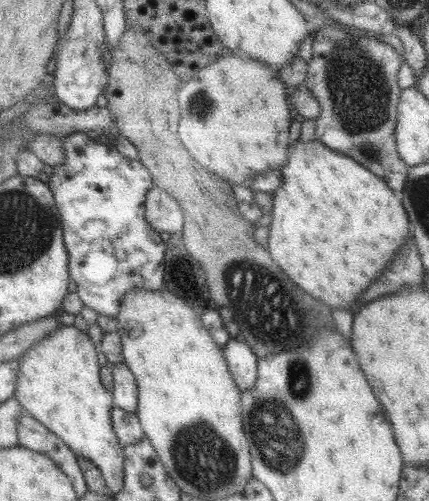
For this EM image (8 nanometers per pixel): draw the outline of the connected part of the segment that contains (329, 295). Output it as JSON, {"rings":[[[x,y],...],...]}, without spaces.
{"rings":[[[300,139],[292,141],[289,144],[286,163],[280,166],[278,170],[282,173],[282,180],[280,180],[280,185],[278,185],[276,190],[271,193],[273,207],[270,217],[272,219],[270,219],[270,225],[267,226],[268,240],[265,249],[269,252],[271,259],[275,261],[276,265],[290,277],[290,281],[294,281],[302,291],[306,291],[314,299],[330,305],[332,310],[346,309],[346,311],[350,311],[354,315],[358,311],[356,305],[354,305],[358,294],[362,294],[369,287],[369,284],[376,281],[381,272],[385,271],[386,264],[396,256],[397,250],[404,244],[405,238],[410,233],[408,217],[406,217],[406,212],[402,208],[401,201],[394,197],[390,187],[377,175],[370,173],[366,167],[362,167],[362,165],[350,159],[350,157],[324,146],[316,139],[308,142]]]}

